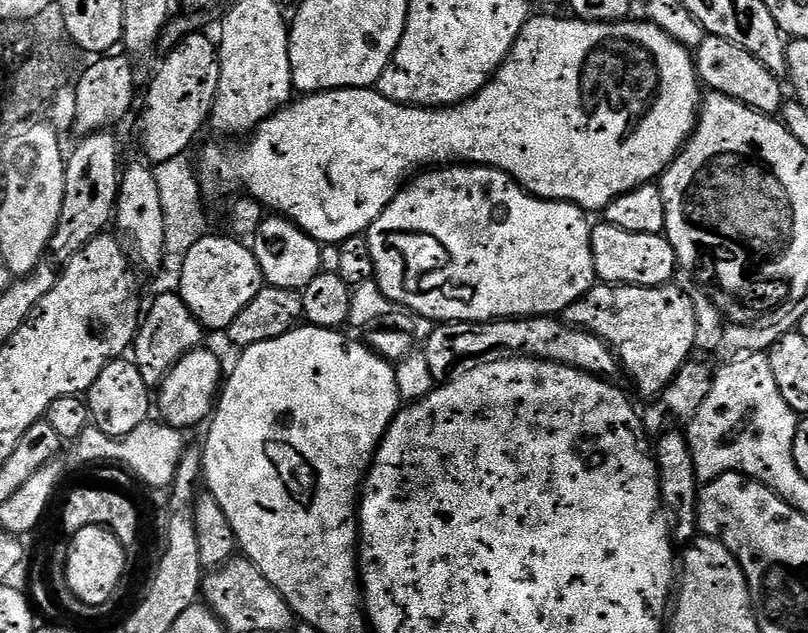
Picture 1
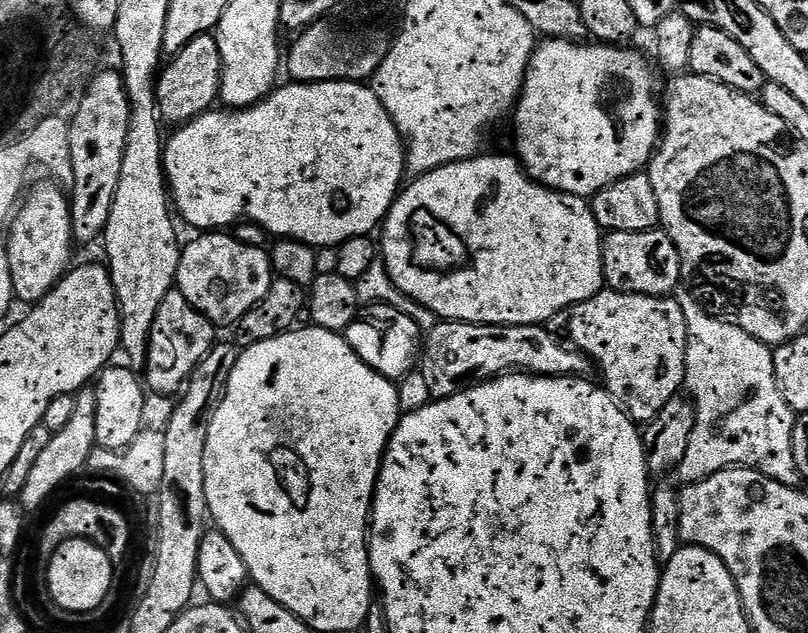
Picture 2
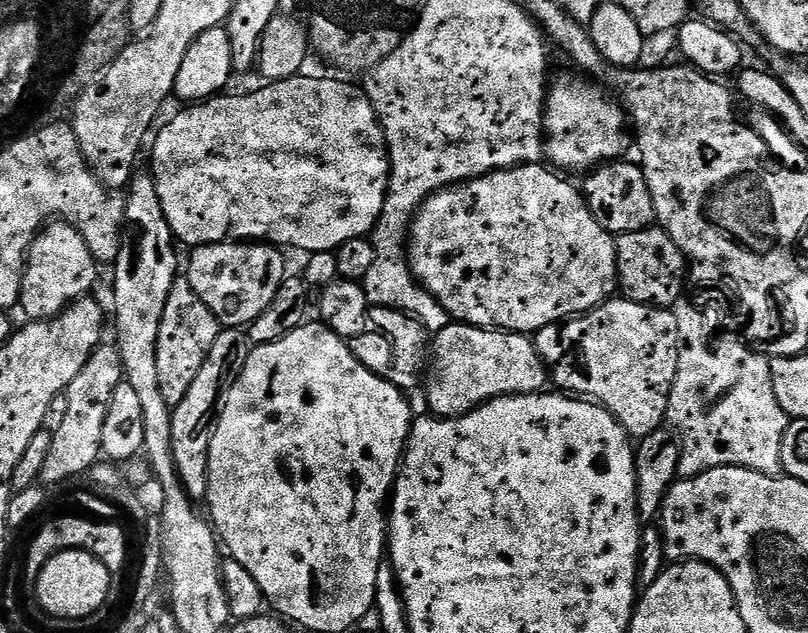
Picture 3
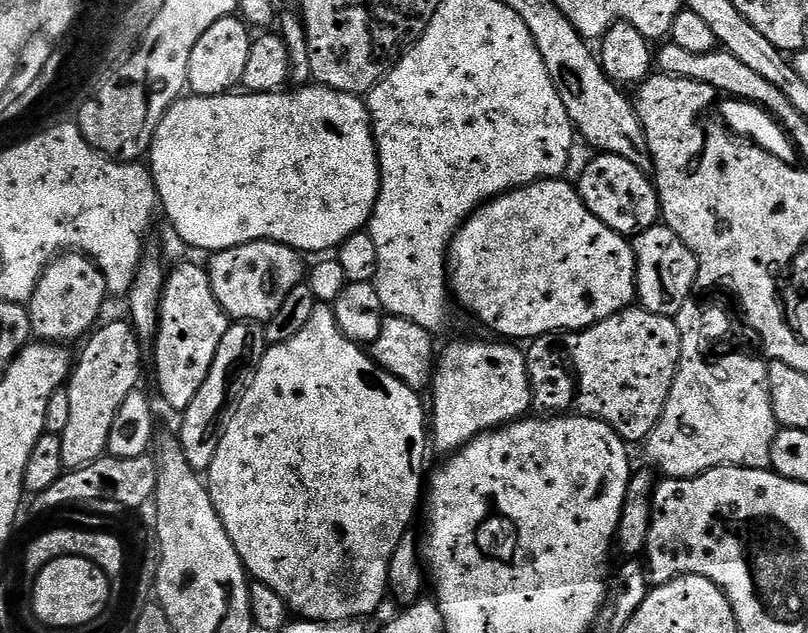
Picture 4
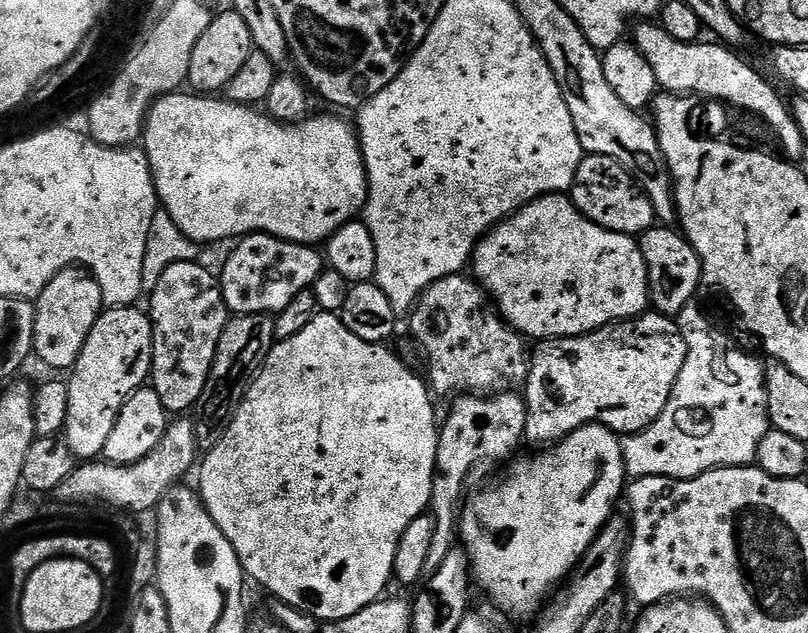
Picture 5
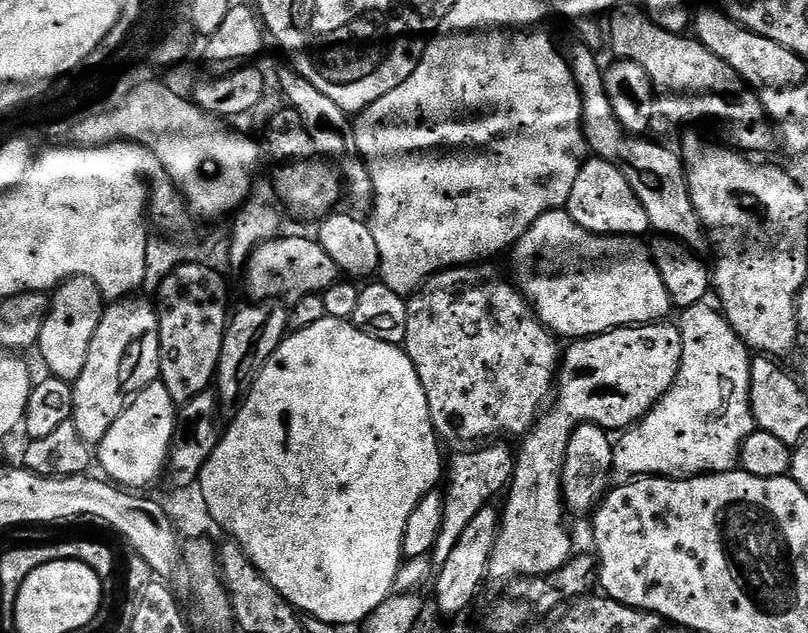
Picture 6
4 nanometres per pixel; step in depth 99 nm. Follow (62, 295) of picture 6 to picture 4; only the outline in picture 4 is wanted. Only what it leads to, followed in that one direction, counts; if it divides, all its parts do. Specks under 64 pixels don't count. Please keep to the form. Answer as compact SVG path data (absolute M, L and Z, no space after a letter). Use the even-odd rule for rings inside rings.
M83 254L57 255L56 259L40 275L40 281L34 290L32 299L26 305L32 336L40 342L69 342L68 340L76 340L79 336L87 337L97 327L98 321L101 319L101 317L99 318L100 311L104 308L104 299L109 299L109 296L104 273L91 258Z

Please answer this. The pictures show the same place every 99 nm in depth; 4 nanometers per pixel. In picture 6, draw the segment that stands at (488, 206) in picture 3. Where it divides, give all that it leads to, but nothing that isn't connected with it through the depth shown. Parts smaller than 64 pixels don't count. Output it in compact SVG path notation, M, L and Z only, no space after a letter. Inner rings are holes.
M567 211L547 212L535 220L510 249L510 276L545 328L565 341L600 336L616 328L654 324L663 321L667 317L664 315L673 311L674 305L662 276L658 274L656 263L652 261L651 251L640 244L643 243L631 236L600 236L597 232L587 232L568 216Z

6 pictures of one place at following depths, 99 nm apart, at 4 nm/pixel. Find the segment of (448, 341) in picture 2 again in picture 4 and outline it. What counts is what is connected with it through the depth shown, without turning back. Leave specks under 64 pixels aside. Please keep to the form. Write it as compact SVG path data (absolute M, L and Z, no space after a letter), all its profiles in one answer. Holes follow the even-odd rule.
M460 340L457 344L452 344L444 353L439 353L438 359L434 364L434 371L430 381L430 391L434 398L434 410L430 415L430 444L433 449L436 448L443 454L451 454L458 449L464 447L465 444L469 444L476 436L481 436L484 432L491 432L493 428L499 428L501 426L507 426L514 420L527 417L529 415L528 408L533 407L532 403L532 380L528 376L528 358L523 351L520 352L515 343L512 342L496 342L500 344L491 344L488 340Z

